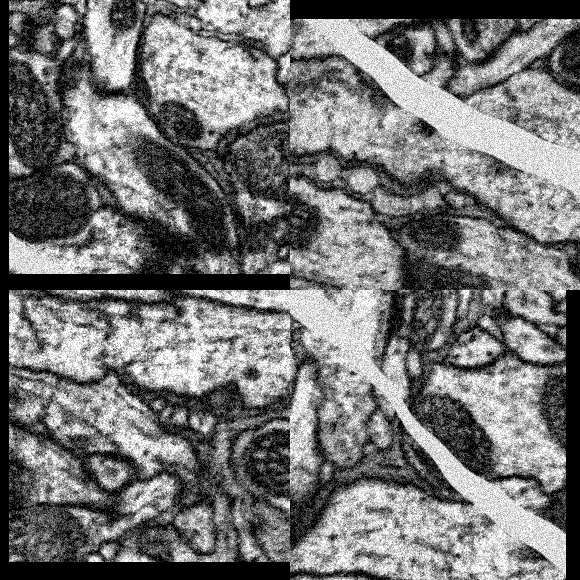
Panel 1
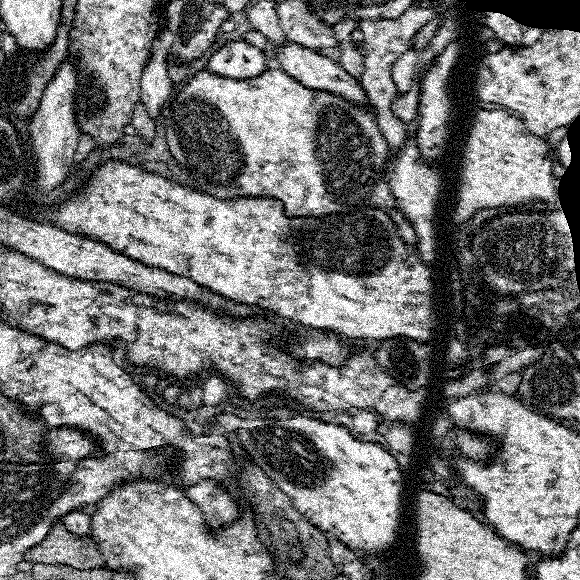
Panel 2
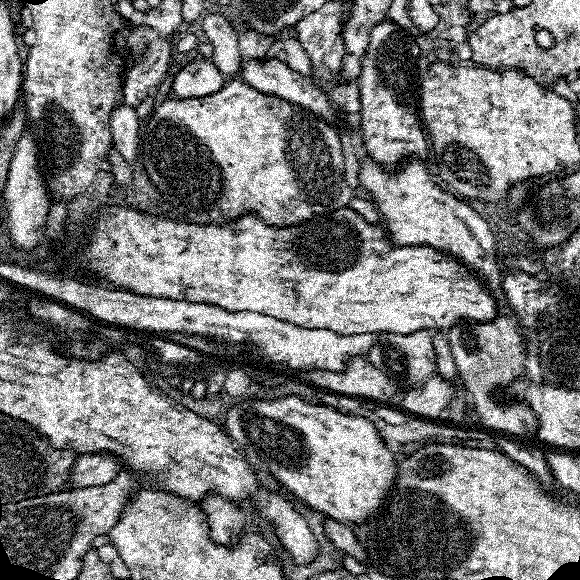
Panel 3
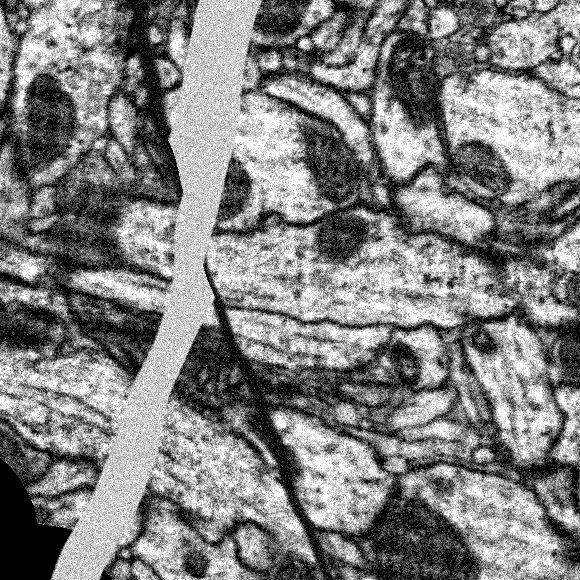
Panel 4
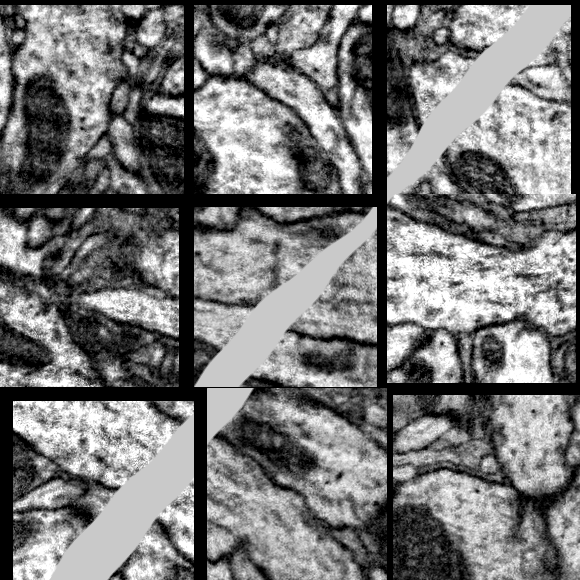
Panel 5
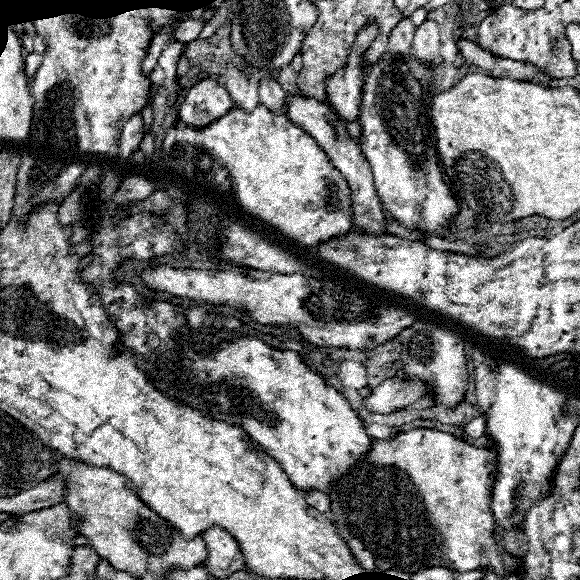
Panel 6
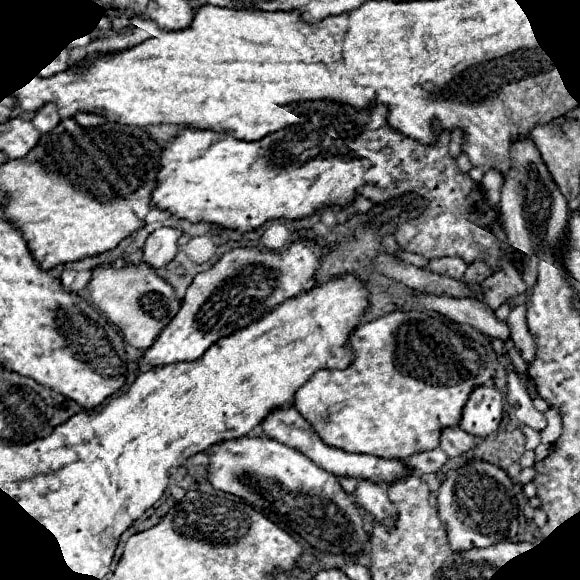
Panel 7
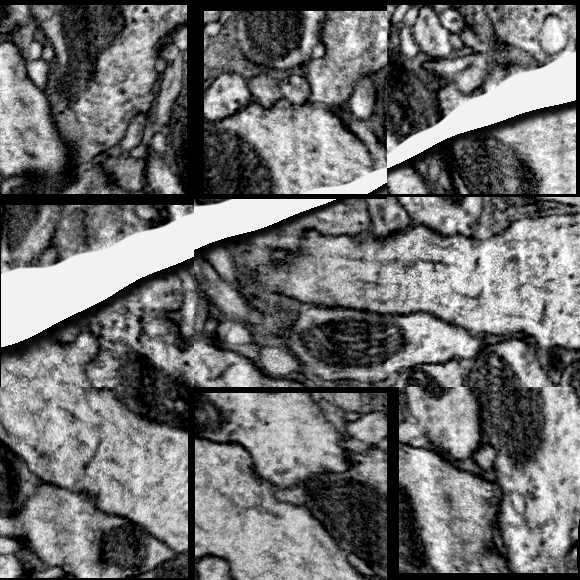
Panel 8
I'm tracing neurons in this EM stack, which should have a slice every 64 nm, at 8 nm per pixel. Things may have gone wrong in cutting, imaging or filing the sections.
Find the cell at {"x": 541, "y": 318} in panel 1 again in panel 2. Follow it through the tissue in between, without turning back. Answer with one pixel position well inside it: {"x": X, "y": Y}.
{"x": 303, "y": 28}

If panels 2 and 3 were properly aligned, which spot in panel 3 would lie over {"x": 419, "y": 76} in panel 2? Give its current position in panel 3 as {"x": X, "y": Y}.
{"x": 351, "y": 61}

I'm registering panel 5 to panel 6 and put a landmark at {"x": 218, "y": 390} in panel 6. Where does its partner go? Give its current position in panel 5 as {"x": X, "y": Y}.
{"x": 238, "y": 424}

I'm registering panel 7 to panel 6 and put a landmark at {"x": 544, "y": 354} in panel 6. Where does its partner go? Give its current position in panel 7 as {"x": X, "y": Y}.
{"x": 68, "y": 423}

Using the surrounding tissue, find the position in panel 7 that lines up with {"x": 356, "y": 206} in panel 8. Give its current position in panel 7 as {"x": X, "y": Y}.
{"x": 308, "y": 413}

